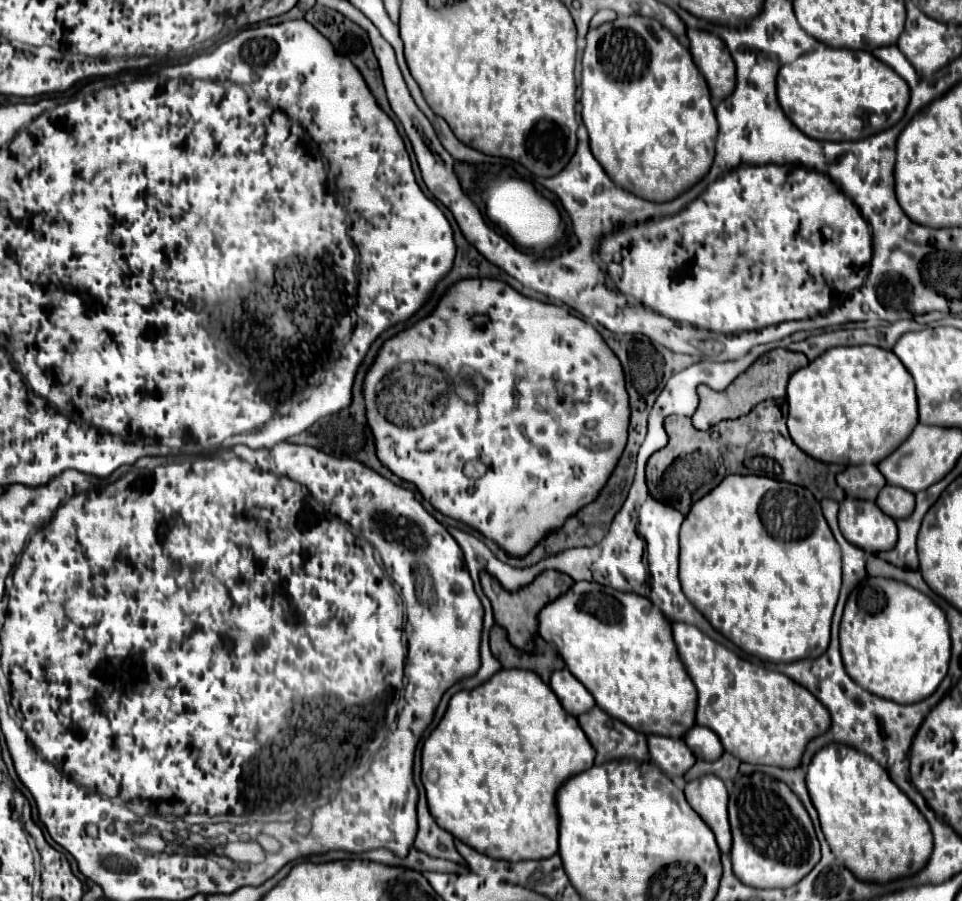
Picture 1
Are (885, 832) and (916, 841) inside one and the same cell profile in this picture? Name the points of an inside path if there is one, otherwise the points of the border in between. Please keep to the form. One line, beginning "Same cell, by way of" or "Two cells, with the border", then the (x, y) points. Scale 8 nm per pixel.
Same cell, by way of (901, 836)

